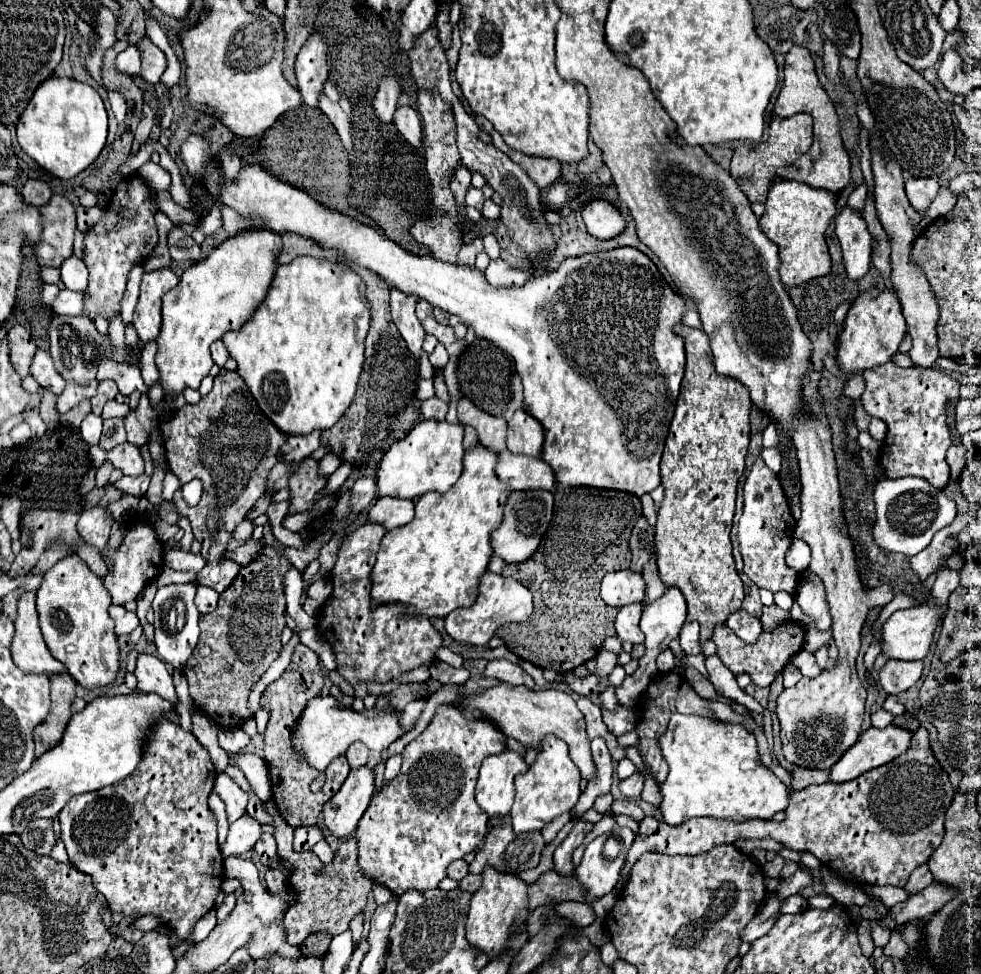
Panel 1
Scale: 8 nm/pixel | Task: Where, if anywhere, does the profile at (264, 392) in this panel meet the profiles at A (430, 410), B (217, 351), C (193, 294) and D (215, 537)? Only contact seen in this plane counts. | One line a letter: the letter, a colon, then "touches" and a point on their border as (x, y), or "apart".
A: apart
B: touches (225, 347)
C: touches (258, 307)
D: touches (258, 405)

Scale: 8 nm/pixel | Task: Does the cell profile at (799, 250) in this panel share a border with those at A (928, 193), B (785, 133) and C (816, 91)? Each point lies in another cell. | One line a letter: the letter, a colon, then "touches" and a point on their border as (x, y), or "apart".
A: apart
B: touches (768, 190)
C: touches (807, 184)

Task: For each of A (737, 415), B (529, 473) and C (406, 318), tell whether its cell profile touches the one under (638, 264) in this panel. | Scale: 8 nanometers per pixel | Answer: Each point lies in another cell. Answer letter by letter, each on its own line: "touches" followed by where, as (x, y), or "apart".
A: touches (677, 396)
B: touches (552, 470)
C: touches (404, 292)

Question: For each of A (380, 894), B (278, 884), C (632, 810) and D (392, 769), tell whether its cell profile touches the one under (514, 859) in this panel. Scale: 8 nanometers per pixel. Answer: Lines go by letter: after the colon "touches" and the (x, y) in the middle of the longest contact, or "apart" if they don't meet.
A: apart
B: apart
C: apart
D: apart

